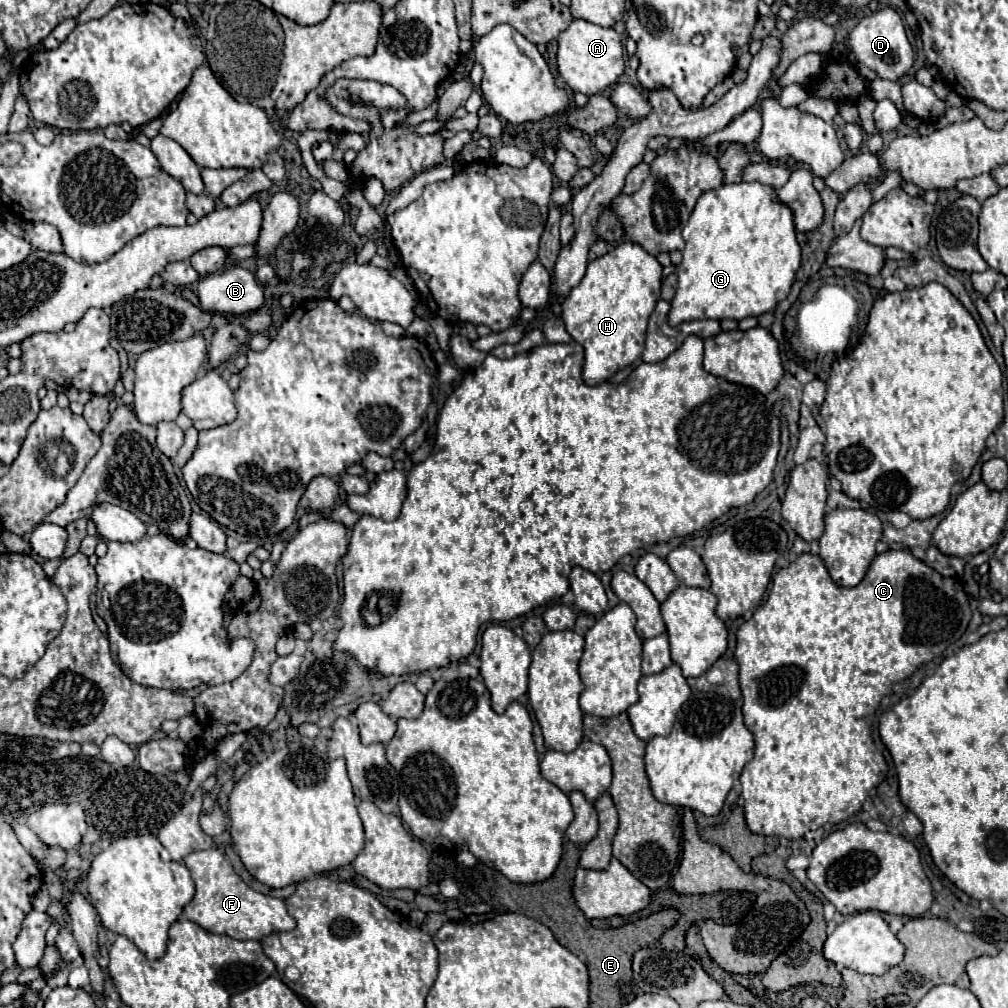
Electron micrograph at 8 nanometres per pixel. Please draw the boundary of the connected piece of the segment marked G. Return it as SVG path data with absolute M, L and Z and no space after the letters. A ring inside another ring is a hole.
M761 182L723 184L699 196L687 226L683 228L685 250L683 262L677 268L679 284L671 300L669 324L679 326L689 320L743 320L747 316L761 316L775 310L775 306L789 294L795 272L801 264L801 248L795 238L793 212L777 200L775 188Z

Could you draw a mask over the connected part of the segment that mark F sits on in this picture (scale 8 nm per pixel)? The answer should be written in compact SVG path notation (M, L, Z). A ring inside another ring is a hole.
M219 848L193 852L185 856L183 862L195 882L195 896L183 908L183 914L203 930L211 934L225 934L237 940L261 940L273 932L287 932L295 928L295 920L289 916L285 902L249 888L233 872L233 866Z

